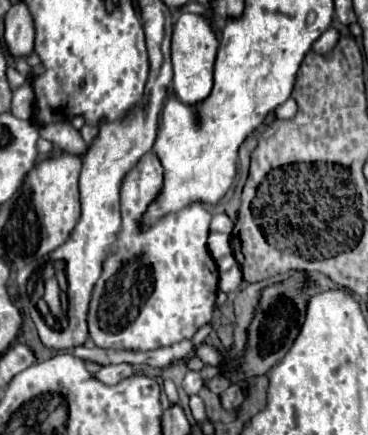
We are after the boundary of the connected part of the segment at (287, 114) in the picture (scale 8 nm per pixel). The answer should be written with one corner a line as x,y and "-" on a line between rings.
291,97
281,107
277,107
277,117
279,119
291,119
295,113
297,113
297,103

